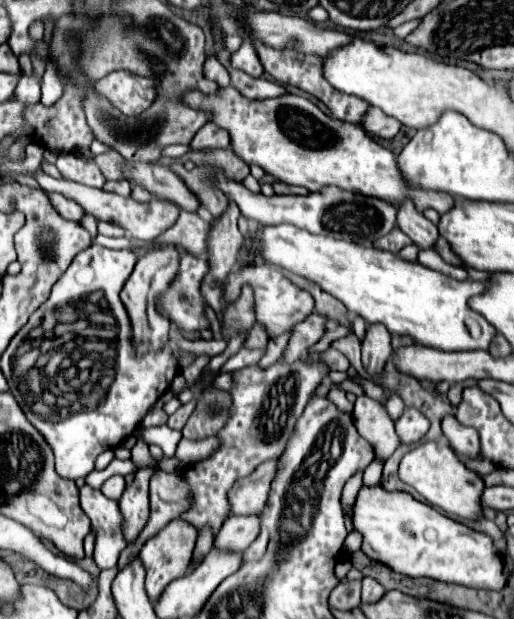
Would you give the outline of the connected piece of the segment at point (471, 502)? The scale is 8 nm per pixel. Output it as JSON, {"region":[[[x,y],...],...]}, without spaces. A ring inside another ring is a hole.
{"region":[[[422,442],[410,452],[404,454],[400,462],[400,480],[410,484],[416,492],[420,492],[426,502],[444,510],[446,514],[454,514],[460,518],[478,518],[482,512],[480,492],[484,490],[484,482],[478,474],[470,472],[454,454],[454,450],[442,442]]]}

